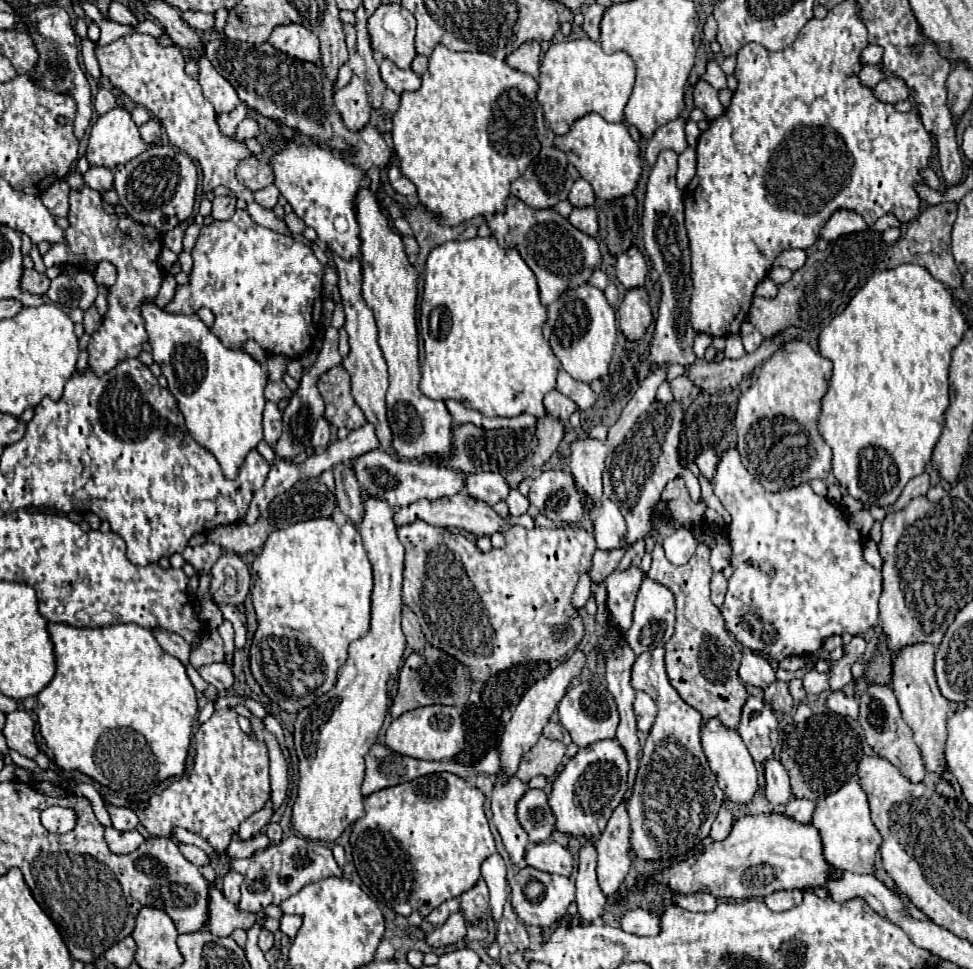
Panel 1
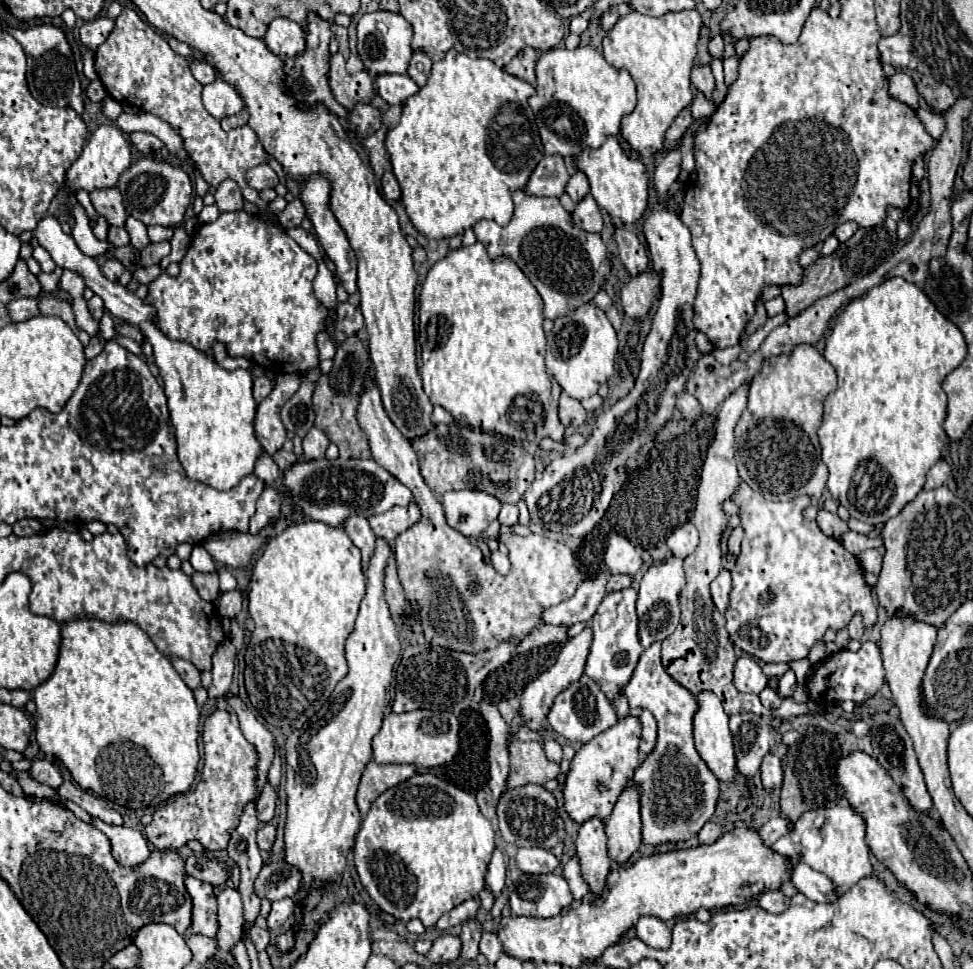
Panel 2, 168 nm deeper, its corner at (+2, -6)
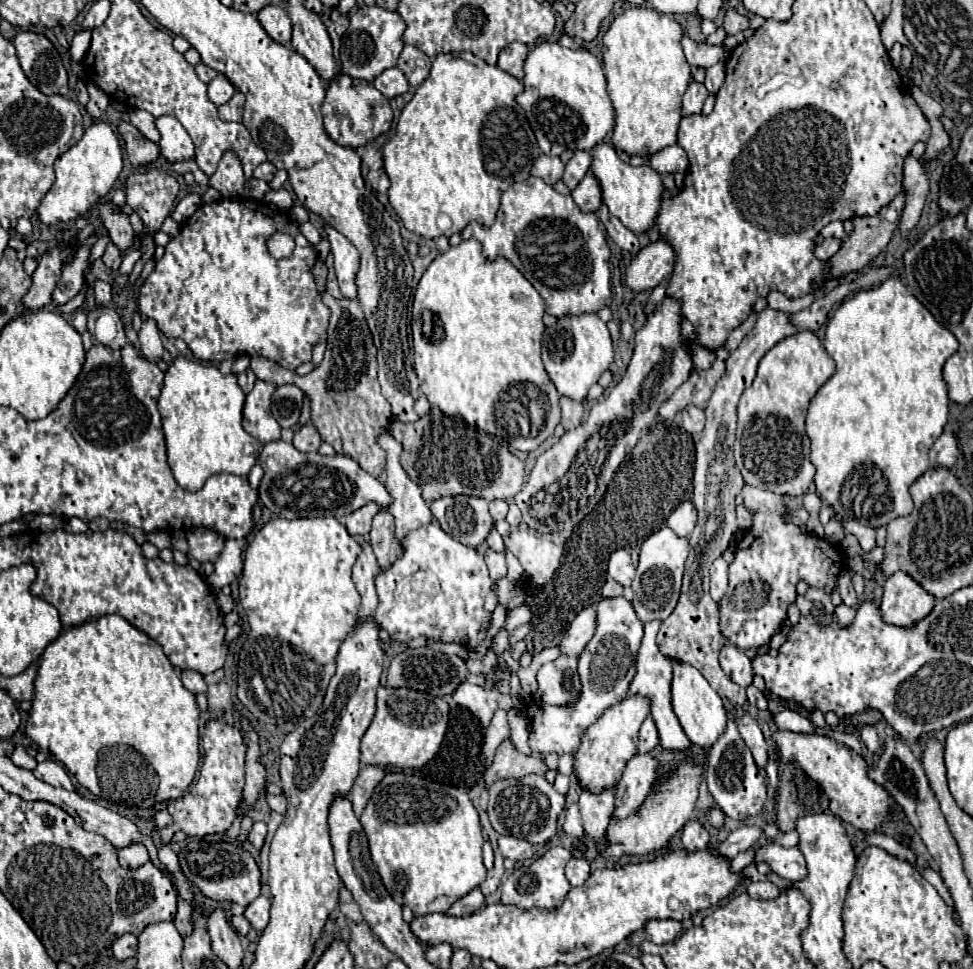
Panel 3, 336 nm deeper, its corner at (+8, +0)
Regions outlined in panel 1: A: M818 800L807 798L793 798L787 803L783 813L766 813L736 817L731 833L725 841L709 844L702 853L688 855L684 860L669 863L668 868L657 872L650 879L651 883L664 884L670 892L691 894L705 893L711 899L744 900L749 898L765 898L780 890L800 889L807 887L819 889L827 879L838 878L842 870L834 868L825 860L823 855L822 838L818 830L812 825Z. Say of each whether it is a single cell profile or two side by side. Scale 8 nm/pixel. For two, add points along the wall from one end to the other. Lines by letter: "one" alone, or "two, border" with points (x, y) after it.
A: two, border (784, 814), (798, 822), (811, 823)

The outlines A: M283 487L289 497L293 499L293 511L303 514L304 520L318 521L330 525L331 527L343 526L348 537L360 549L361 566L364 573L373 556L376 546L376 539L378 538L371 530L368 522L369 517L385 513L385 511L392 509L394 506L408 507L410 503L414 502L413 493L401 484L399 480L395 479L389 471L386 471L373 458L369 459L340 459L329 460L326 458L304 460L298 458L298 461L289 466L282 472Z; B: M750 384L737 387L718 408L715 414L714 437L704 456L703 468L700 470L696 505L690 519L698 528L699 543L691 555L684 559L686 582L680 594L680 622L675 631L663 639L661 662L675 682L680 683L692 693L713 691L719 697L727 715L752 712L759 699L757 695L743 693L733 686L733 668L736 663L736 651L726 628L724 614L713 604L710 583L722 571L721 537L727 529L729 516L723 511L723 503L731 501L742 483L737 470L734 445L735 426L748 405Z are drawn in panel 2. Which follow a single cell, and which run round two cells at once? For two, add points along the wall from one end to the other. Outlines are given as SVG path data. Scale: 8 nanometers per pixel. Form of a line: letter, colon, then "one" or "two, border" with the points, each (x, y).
A: two, border (367, 519), (362, 515), (352, 515), (341, 524)
B: one

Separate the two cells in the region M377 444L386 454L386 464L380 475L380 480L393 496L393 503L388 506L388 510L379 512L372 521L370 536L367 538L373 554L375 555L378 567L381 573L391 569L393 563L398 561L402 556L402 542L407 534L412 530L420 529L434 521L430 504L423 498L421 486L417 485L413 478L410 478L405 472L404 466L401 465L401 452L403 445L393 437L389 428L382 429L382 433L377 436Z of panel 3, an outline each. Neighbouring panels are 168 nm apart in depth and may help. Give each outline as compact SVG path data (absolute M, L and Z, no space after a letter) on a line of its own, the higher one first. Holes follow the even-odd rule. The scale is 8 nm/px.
M389 428L382 429L382 433L377 436L377 444L386 454L386 464L380 475L380 480L393 496L393 503L388 506L388 511L394 519L394 537L397 542L402 543L412 530L432 524L434 517L429 502L423 498L421 486L417 485L413 478L409 477L408 473L405 472L404 466L401 465L403 445L393 437Z
M388 510L379 512L372 521L370 536L367 538L375 555L381 573L391 569L402 556L402 544L394 537L394 519Z

